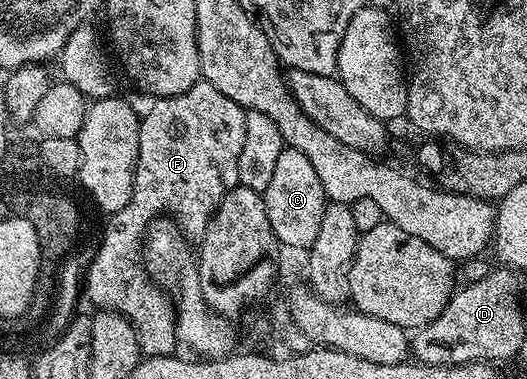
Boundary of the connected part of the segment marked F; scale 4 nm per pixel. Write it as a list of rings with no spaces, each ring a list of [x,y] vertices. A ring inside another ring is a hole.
[[[200,79],[188,91],[175,97],[159,97],[147,113],[141,114],[138,123],[138,162],[134,168],[132,195],[120,211],[109,214],[106,230],[97,242],[97,253],[84,278],[84,293],[102,311],[126,317],[138,336],[143,358],[168,357],[179,348],[178,319],[174,302],[165,289],[148,276],[140,258],[144,253],[146,231],[163,215],[173,219],[183,234],[190,239],[200,239],[206,233],[218,204],[231,189],[237,189],[240,147],[244,147],[244,119],[247,110],[237,105],[228,95],[216,91],[212,83]]]

